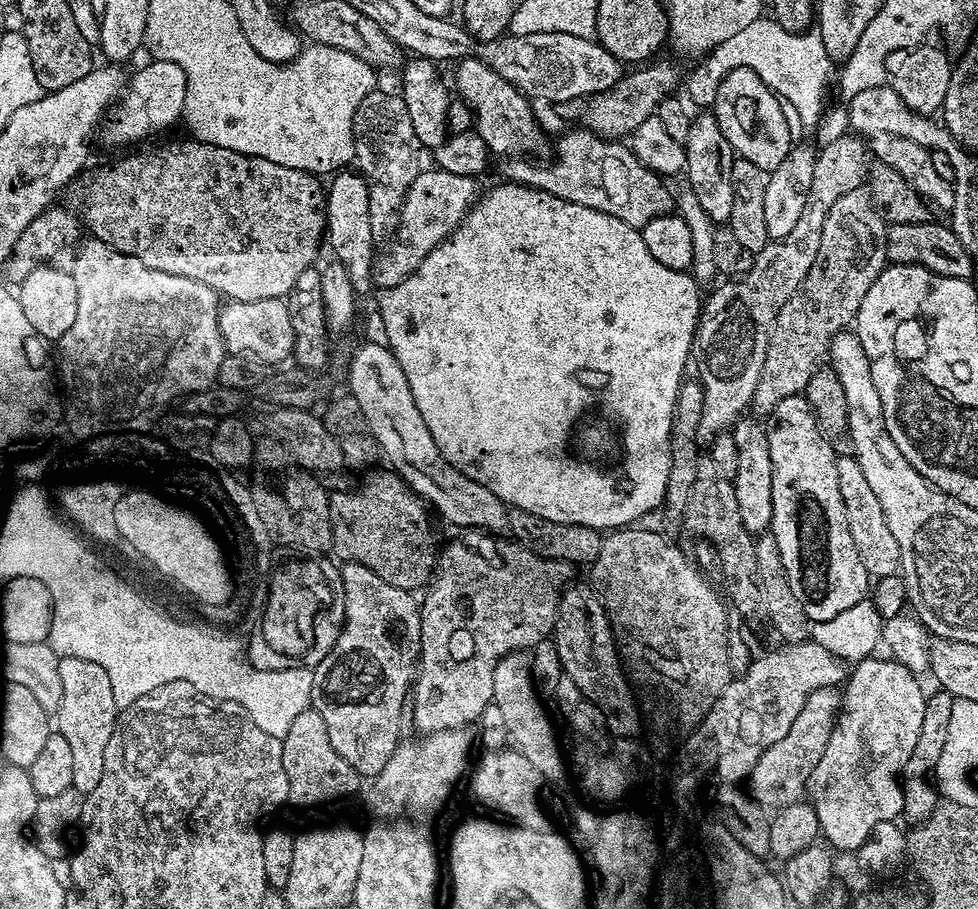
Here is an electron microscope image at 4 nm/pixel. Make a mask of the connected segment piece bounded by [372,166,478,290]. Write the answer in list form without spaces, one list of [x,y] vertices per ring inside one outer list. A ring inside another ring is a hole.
[[[441,166],[425,167],[416,175],[404,199],[400,221],[396,223],[396,230],[387,241],[388,248],[381,247],[372,260],[372,278],[377,289],[393,288],[407,276],[412,276],[426,254],[464,221],[468,209],[478,199],[475,182],[472,176],[448,173]]]

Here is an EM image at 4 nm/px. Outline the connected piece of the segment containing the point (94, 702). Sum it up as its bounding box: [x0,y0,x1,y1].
[54,656,118,794]

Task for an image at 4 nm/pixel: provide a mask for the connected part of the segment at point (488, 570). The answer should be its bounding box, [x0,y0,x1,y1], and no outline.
[410,526,573,734]

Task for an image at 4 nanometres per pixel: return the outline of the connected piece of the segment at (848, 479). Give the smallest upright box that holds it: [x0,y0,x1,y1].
[836,454,900,577]

